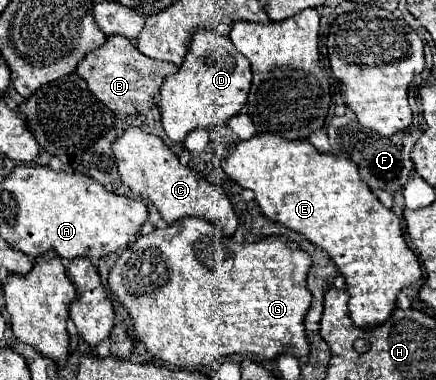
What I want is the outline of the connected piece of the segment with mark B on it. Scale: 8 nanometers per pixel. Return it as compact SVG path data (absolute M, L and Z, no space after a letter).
M107 37L105 45L89 53L77 67L77 75L89 85L89 91L113 113L121 117L135 117L147 113L155 105L161 83L167 75L173 75L177 67L173 63L155 61L137 51L127 37Z

